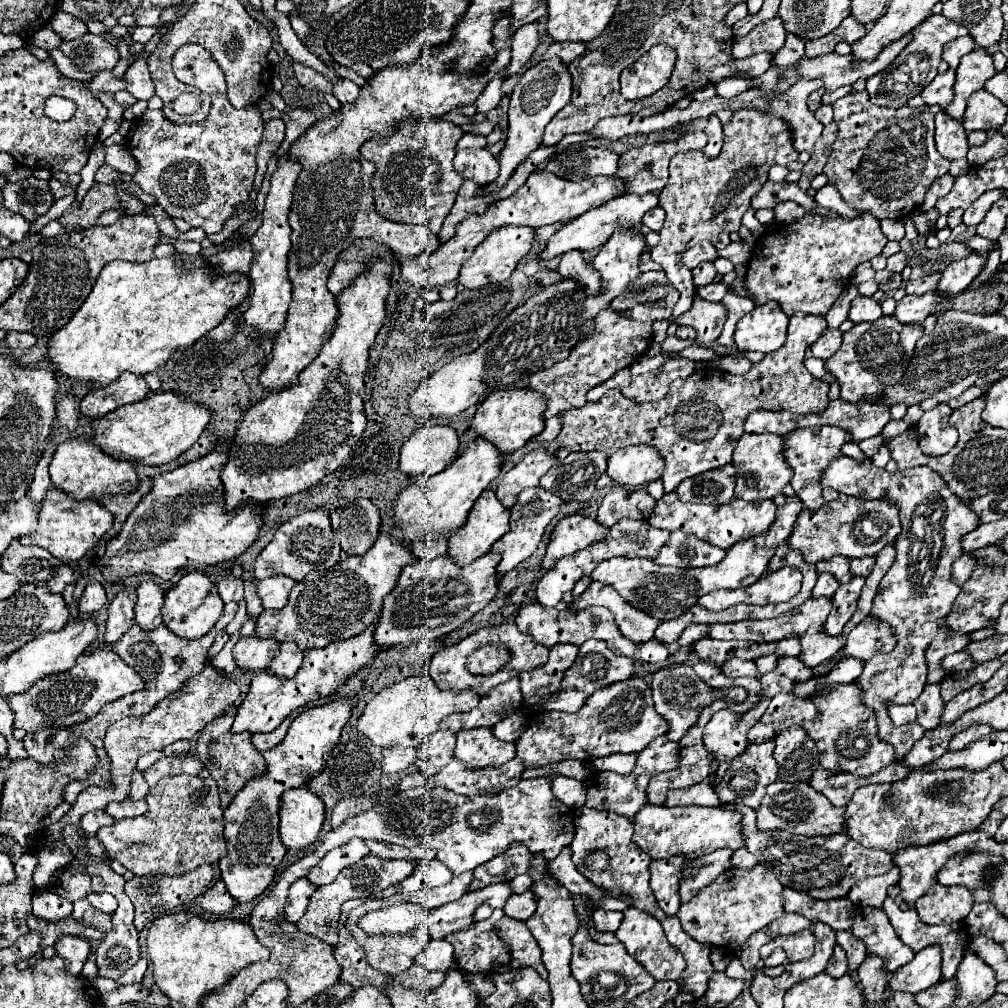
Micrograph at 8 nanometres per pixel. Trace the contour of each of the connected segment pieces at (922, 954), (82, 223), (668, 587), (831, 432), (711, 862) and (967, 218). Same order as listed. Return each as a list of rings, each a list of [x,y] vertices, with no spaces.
[[[928,946],[920,950],[912,962],[892,974],[890,990],[918,994],[940,980],[940,948]]]
[[[94,184],[92,190],[84,196],[82,204],[78,206],[76,202],[66,210],[58,220],[62,226],[68,228],[88,228],[96,222],[96,218],[112,208],[122,208],[120,198],[116,194],[114,184]]]
[[[790,498],[784,506],[778,508],[776,524],[772,524],[766,536],[760,540],[740,540],[726,550],[726,558],[712,568],[670,568],[670,566],[656,566],[654,560],[646,558],[610,558],[600,562],[598,568],[590,574],[598,582],[610,584],[628,604],[634,608],[648,612],[656,620],[672,620],[682,616],[688,608],[692,608],[700,596],[720,590],[720,588],[744,588],[754,584],[764,572],[766,564],[772,558],[772,552],[786,542],[792,532],[792,526],[802,512],[802,502],[798,498]]]
[[[836,426],[800,428],[800,430],[792,432],[792,436],[784,436],[784,456],[786,456],[786,462],[790,464],[790,468],[794,470],[790,484],[806,508],[820,508],[824,504],[822,488],[820,488],[820,472],[824,472],[828,460],[840,456],[840,446],[844,442],[850,442],[850,436]]]
[[[720,848],[708,856],[700,856],[692,862],[692,868],[686,868],[684,880],[680,884],[680,900],[688,902],[694,892],[704,888],[704,884],[710,884],[718,874],[728,870],[732,864],[732,850]]]
[[[988,190],[988,192],[984,192],[984,196],[980,196],[978,200],[976,200],[976,204],[972,204],[970,208],[966,208],[966,212],[964,212],[964,222],[968,224],[968,226],[976,226],[982,218],[984,218],[984,214],[988,212],[988,208],[998,200],[998,198],[1002,198],[1004,196],[1004,190]]]

